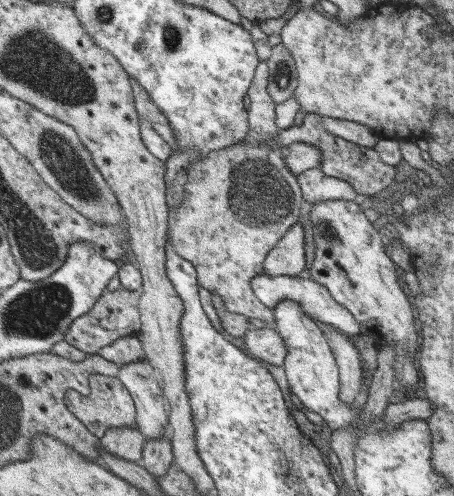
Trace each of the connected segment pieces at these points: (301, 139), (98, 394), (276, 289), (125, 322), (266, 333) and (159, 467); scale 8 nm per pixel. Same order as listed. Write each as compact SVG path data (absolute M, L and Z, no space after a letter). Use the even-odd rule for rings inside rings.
M306 113L301 126L294 125L282 129L280 140L281 142L277 142L277 146L272 146L274 149L285 149L293 143L305 143L318 148L320 150L320 171L325 176L347 182L358 195L376 196L379 194L377 192L381 192L383 188L396 180L393 165L383 163L372 148L361 147L328 134L323 130L321 116L315 113Z
M93 374L88 378L88 382L91 385L89 396L87 398L81 396L75 402L75 406L71 406L71 410L73 414L77 415L78 419L81 419L81 422L84 422L84 426L93 435L100 439L109 429L109 426L131 428L136 426L135 403L120 379L109 375Z
M262 273L252 278L251 287L252 293L256 295L266 307L272 310L280 300L291 297L293 302L299 303L301 310L308 315L309 318L314 318L314 320L319 323L337 328L337 330L349 336L357 337L358 335L362 335L360 332L360 324L354 319L354 316L332 298L323 284L313 281L311 277L302 279L298 276L290 278L285 276L269 276Z
M117 288L115 291L105 291L92 309L70 322L64 341L73 348L78 348L86 355L96 355L105 345L119 337L134 335L140 329L139 300L140 290L125 290Z
M263 327L262 329L249 328L241 337L243 340L243 350L251 358L263 360L281 366L287 354L283 339L276 330Z
M164 426L163 436L158 439L148 439L142 448L139 464L154 476L163 476L170 467L173 458L171 439L171 428Z

